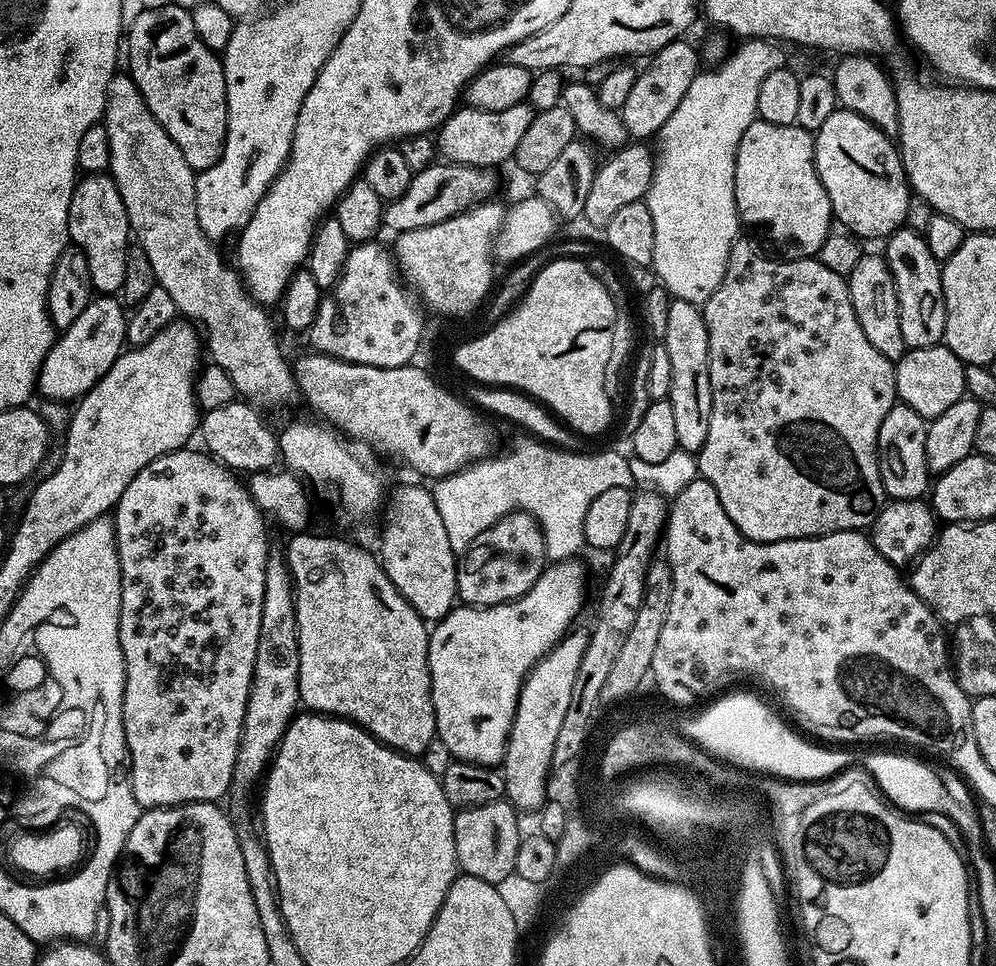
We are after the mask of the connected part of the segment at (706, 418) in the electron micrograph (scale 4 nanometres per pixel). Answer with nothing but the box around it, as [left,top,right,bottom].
[662,299,710,454]

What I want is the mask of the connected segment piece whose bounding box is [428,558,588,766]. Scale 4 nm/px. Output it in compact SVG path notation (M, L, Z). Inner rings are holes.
M579 559L557 560L549 563L545 567L543 574L534 582L534 586L530 586L530 590L526 590L526 594L522 594L516 600L510 602L502 602L494 606L486 606L485 608L474 608L471 606L457 606L452 611L447 612L441 620L435 621L434 627L431 629L428 637L428 669L430 670L430 678L432 679L432 701L434 702L434 714L436 715L436 735L442 742L446 742L446 750L450 750L450 754L457 761L465 764L486 764L496 766L504 759L504 751L508 745L508 735L512 729L514 722L514 714L518 706L518 698L520 691L527 680L528 675L532 672L532 668L542 659L545 654L550 651L564 636L567 636L572 624L576 620L576 615L584 608L584 595L588 592L588 572L580 565Z

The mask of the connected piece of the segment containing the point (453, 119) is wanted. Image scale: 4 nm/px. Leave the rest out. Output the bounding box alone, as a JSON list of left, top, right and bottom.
[438,102,537,169]

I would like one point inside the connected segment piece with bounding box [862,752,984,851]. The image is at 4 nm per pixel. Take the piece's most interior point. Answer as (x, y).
(911, 785)

